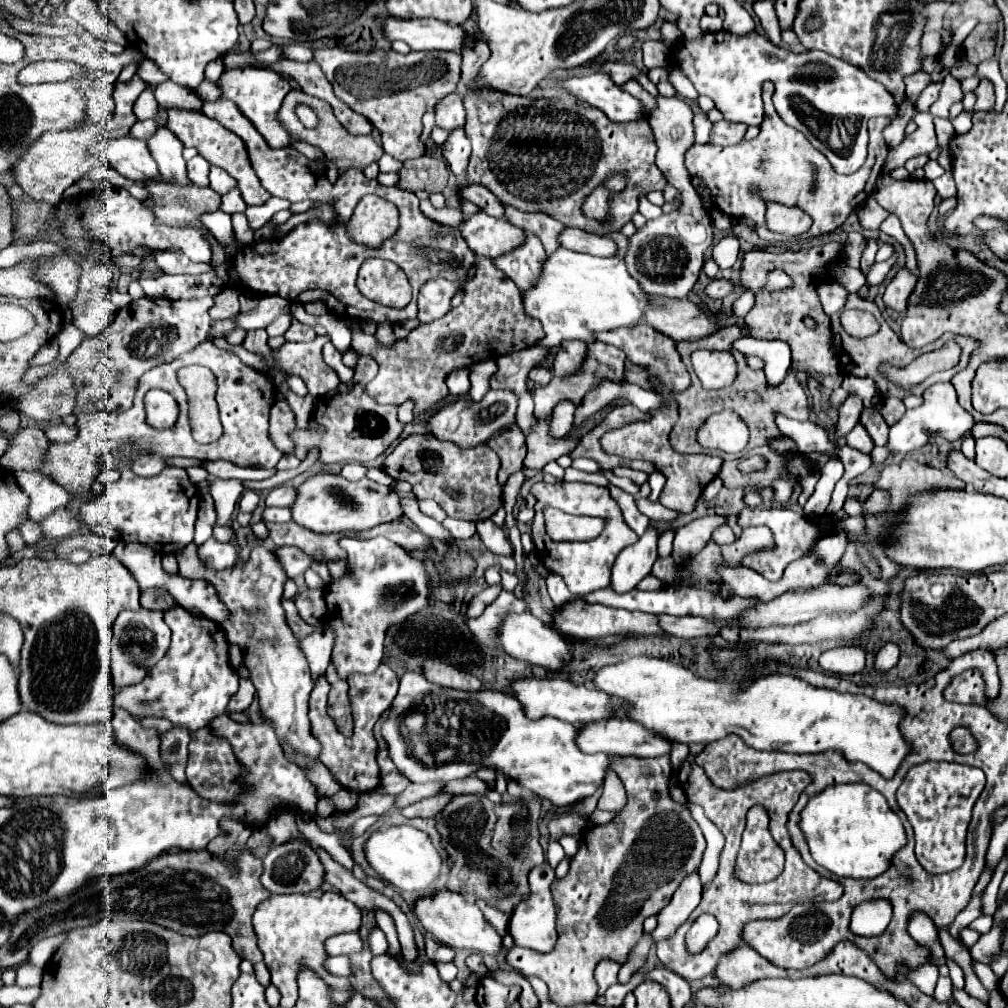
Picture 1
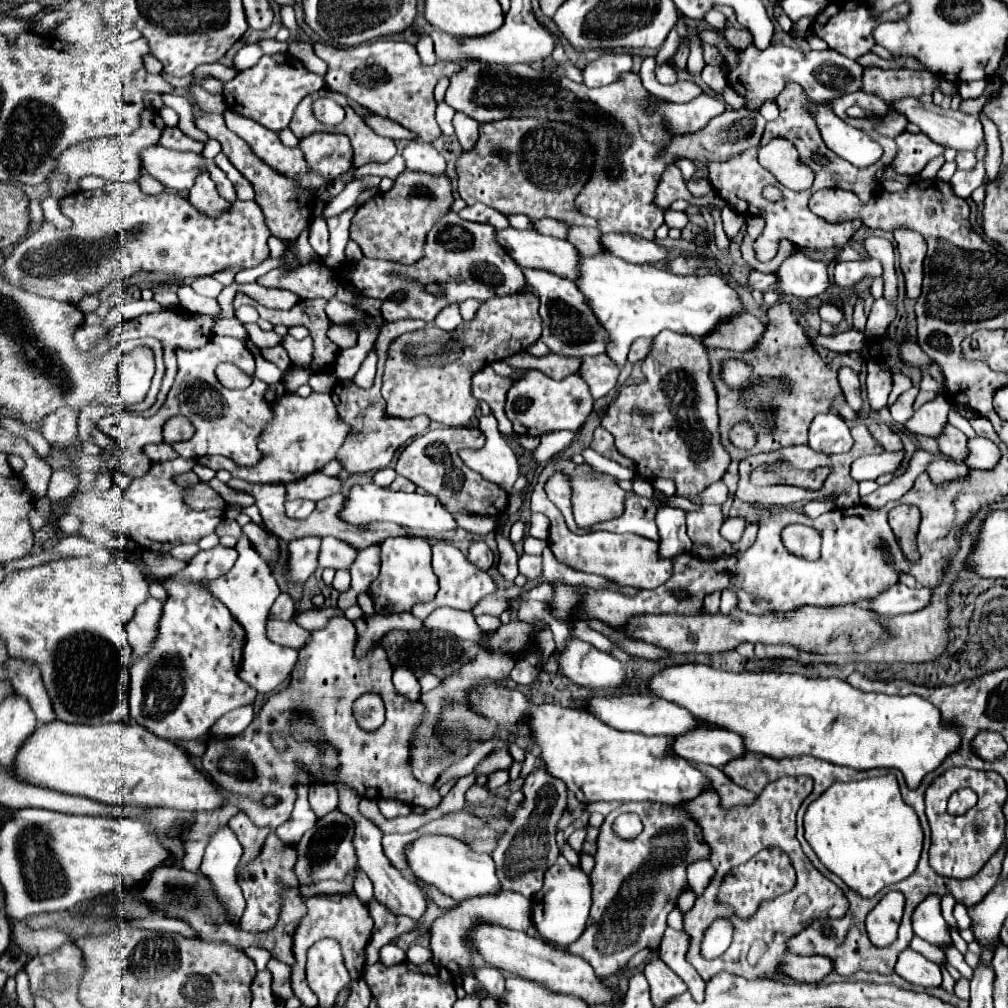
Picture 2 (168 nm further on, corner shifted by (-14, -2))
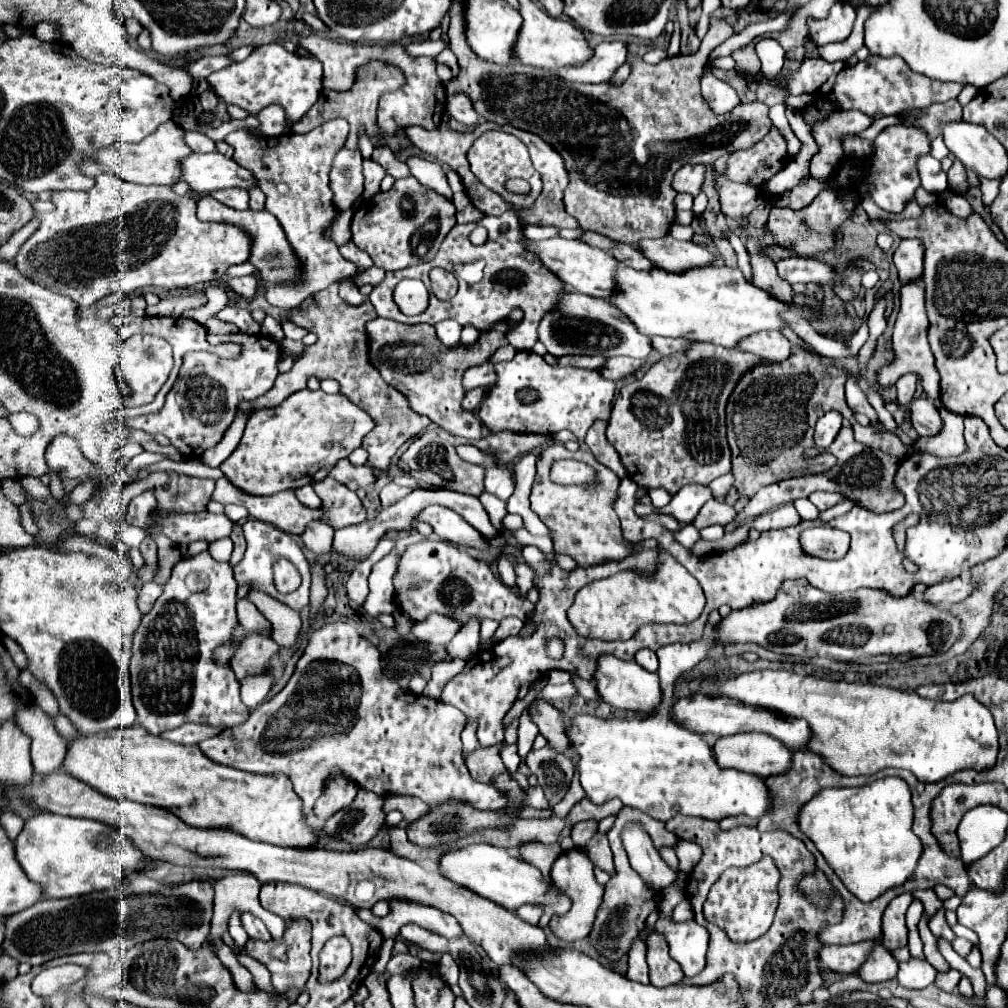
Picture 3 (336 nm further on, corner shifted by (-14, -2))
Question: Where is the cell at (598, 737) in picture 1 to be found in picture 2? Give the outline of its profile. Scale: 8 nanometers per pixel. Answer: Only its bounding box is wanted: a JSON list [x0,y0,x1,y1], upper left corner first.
[673,727,747,769]

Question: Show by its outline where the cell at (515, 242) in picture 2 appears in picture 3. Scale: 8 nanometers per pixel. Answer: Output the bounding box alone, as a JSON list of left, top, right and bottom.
[523,237,617,299]

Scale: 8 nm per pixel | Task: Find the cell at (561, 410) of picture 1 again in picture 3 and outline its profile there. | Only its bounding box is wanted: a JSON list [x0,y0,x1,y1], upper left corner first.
[599,357,645,381]

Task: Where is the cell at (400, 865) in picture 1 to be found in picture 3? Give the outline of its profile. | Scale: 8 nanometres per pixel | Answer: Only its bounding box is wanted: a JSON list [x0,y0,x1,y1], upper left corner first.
[439,845,571,929]

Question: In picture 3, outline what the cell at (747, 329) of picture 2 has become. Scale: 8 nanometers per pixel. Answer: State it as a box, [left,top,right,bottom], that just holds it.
[737,331,791,363]

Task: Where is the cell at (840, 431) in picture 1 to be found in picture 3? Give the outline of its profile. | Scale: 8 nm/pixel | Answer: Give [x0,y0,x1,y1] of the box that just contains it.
[877,283,939,401]

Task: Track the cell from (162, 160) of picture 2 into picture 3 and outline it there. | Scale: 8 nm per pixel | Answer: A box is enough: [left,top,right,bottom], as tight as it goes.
[179,151,255,195]

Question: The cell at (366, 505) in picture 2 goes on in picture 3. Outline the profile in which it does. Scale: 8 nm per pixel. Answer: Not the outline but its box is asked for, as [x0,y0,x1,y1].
[415,505,489,549]

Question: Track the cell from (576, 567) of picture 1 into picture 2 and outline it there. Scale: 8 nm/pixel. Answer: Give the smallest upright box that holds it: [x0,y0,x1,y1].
[531,467,673,589]

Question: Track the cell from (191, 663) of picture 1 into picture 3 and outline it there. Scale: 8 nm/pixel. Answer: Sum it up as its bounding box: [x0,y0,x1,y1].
[131,551,249,735]

